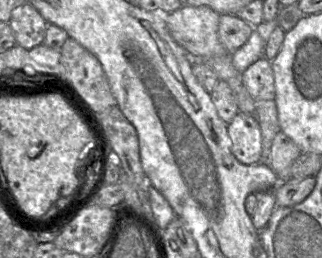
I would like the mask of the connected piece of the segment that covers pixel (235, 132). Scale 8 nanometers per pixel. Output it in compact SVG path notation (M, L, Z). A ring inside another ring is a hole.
M238 112L227 125L231 152L244 165L255 165L262 160L262 134L255 115Z

